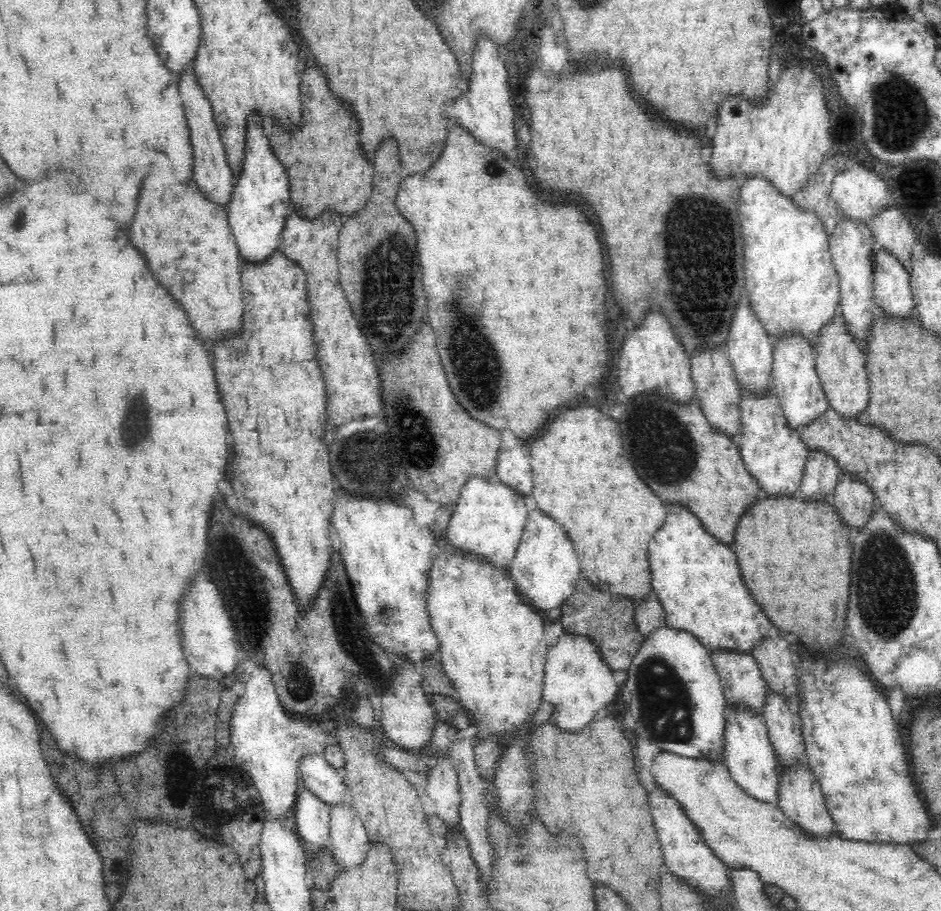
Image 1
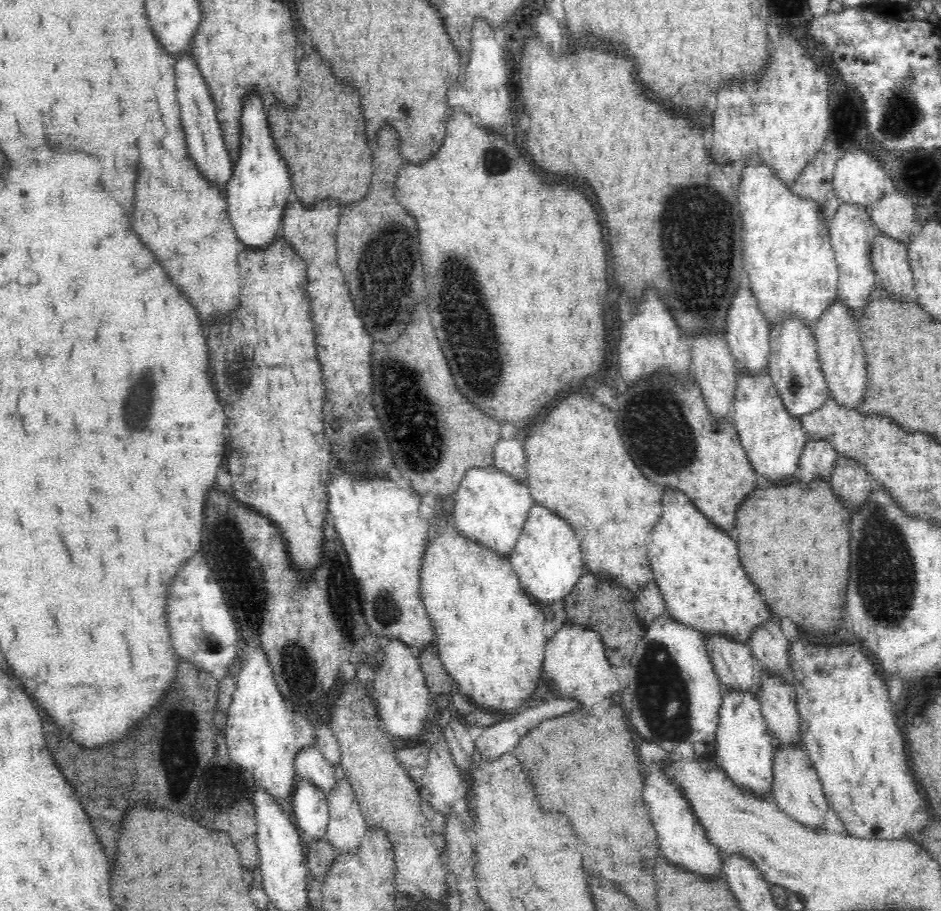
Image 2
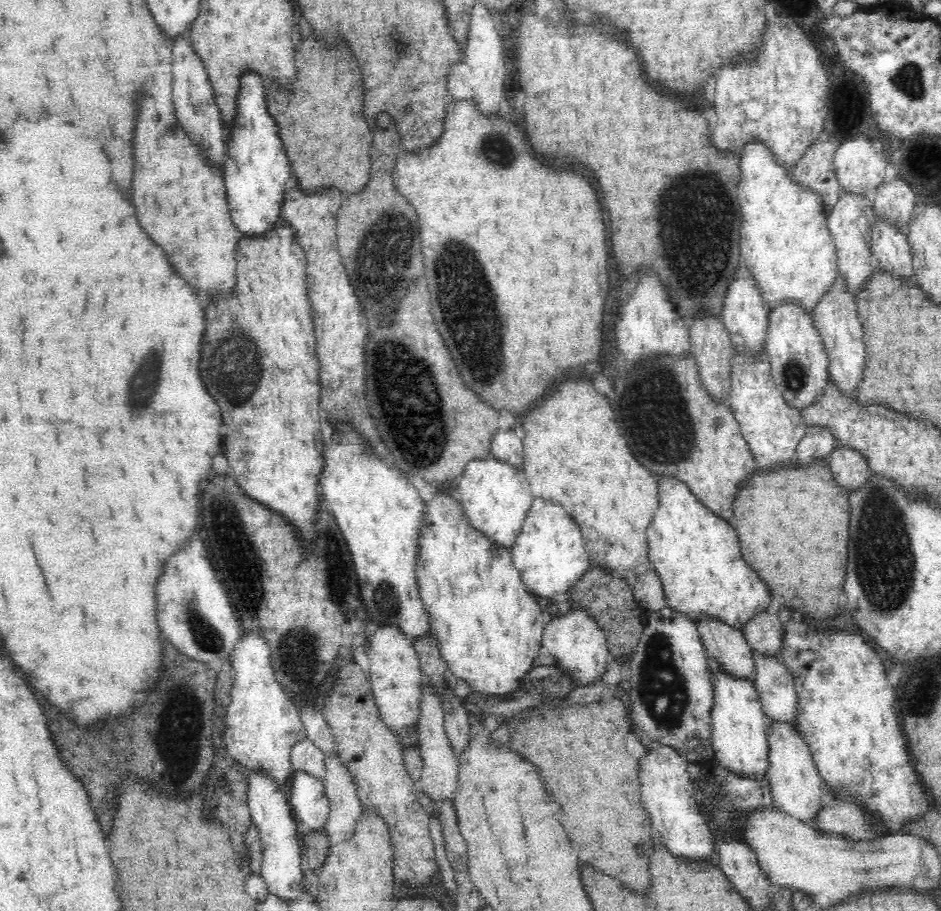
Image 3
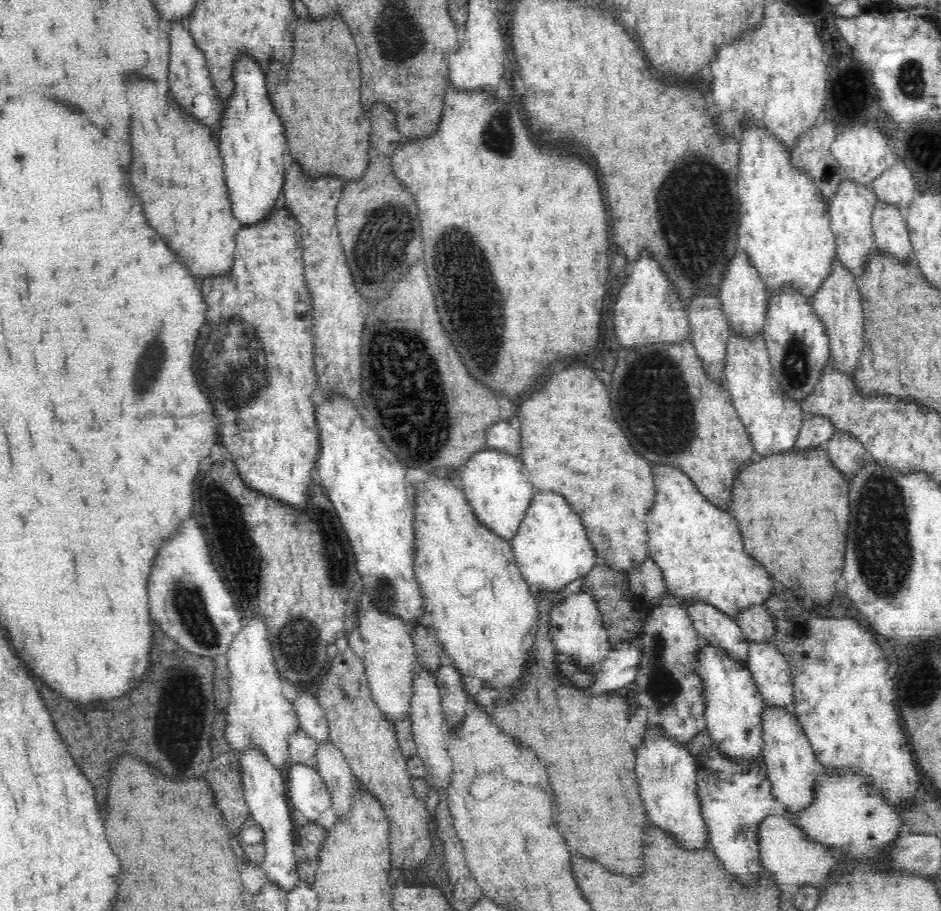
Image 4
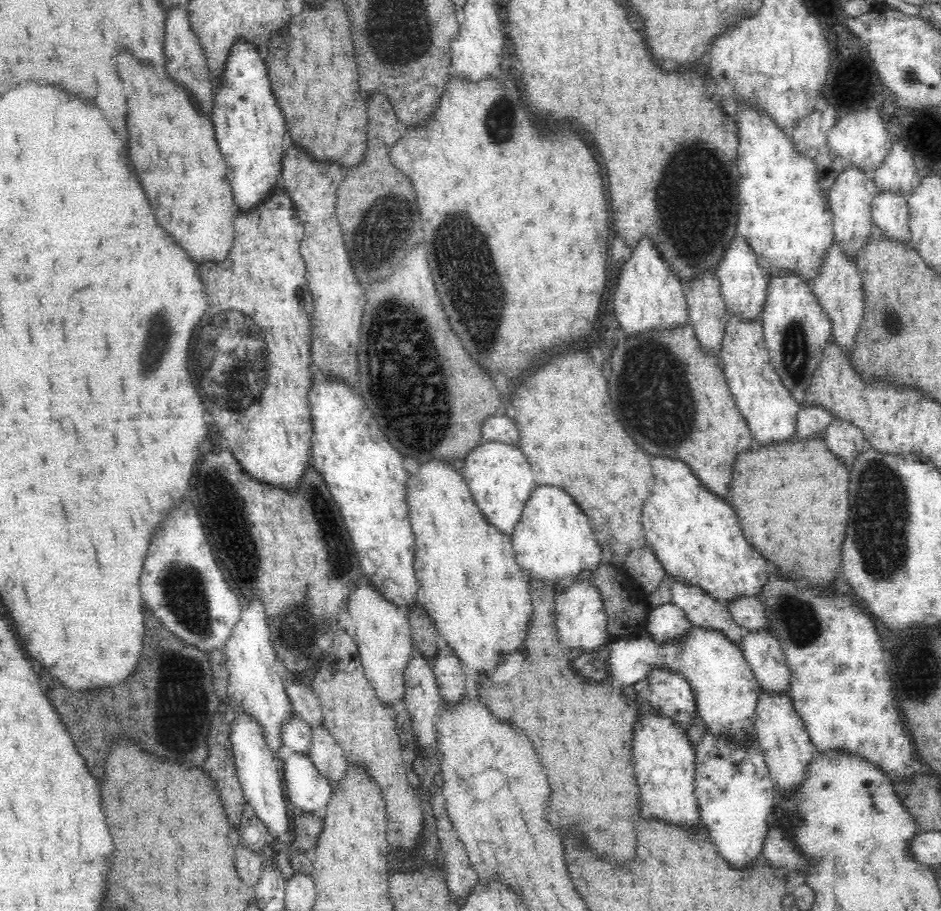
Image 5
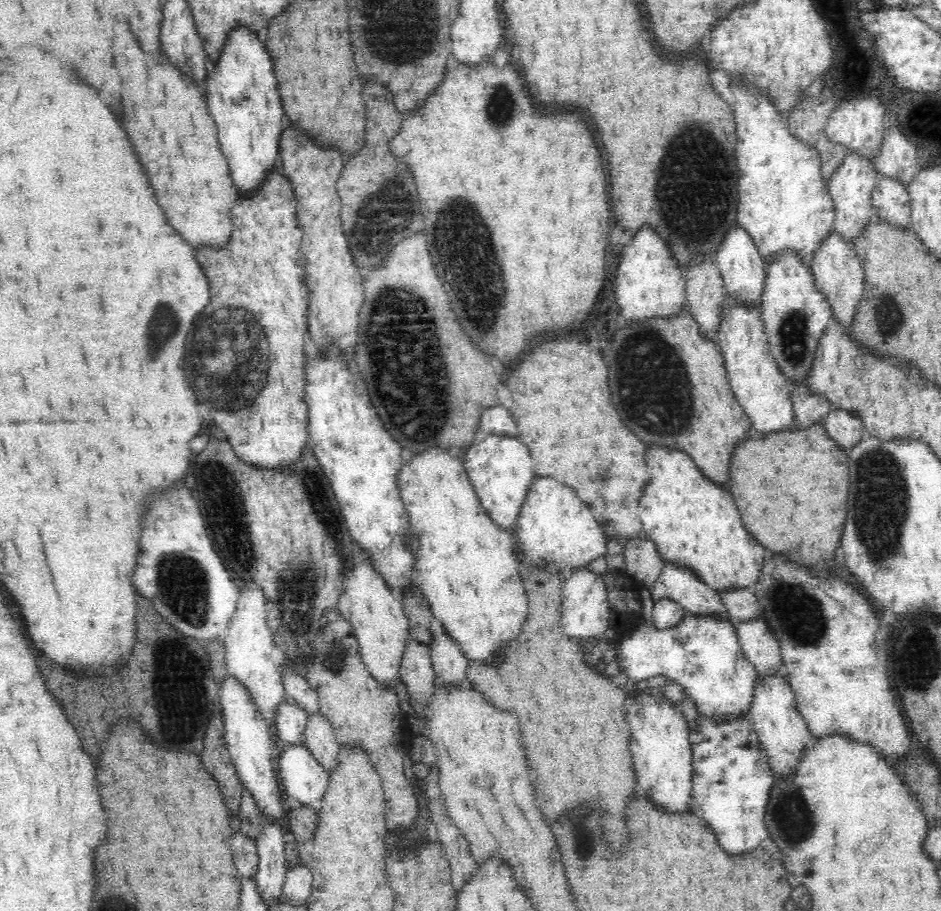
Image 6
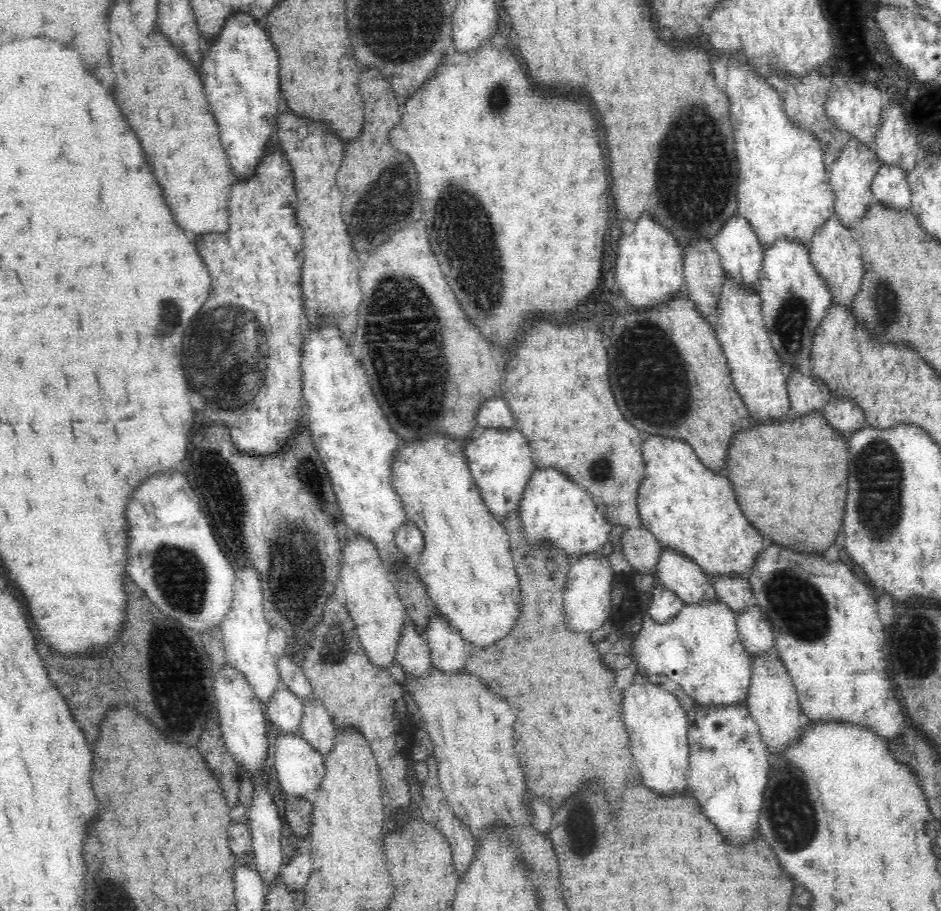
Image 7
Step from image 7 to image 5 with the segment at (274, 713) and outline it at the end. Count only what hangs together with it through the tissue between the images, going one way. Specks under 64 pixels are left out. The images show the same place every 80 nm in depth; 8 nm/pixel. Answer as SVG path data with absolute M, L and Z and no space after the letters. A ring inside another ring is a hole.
M292 710L283 718L279 737L285 751L296 751L304 755L311 750L309 732L310 725L296 711Z

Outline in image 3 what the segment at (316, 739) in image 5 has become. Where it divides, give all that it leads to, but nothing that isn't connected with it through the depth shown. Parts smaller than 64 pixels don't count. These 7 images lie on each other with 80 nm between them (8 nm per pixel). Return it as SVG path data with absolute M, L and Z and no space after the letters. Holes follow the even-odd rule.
M336 751L323 753L323 761L324 774L320 779L330 803L330 812L324 829L331 840L339 839L340 836L349 835L353 831L361 802L354 779Z

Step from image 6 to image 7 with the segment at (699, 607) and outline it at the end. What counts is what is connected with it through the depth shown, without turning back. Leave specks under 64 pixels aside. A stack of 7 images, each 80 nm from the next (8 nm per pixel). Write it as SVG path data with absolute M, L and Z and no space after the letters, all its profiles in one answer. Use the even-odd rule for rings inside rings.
M661 547L656 573L684 603L716 599L712 581L704 569L690 556L672 547Z

